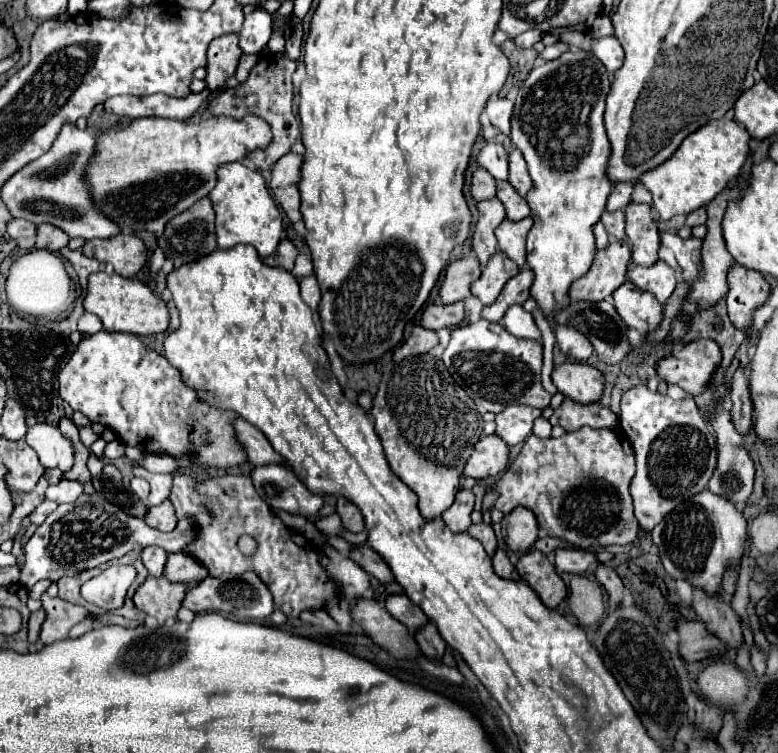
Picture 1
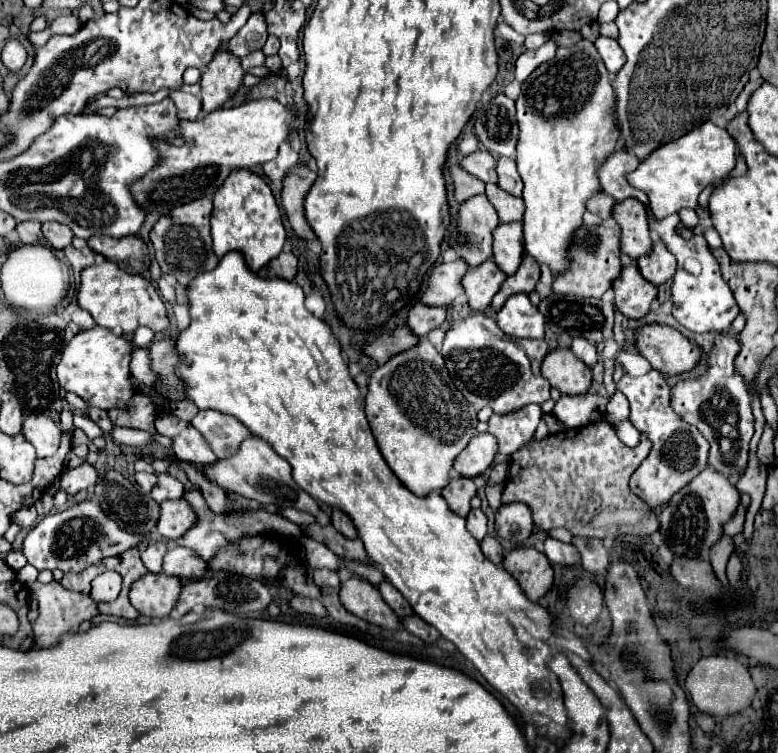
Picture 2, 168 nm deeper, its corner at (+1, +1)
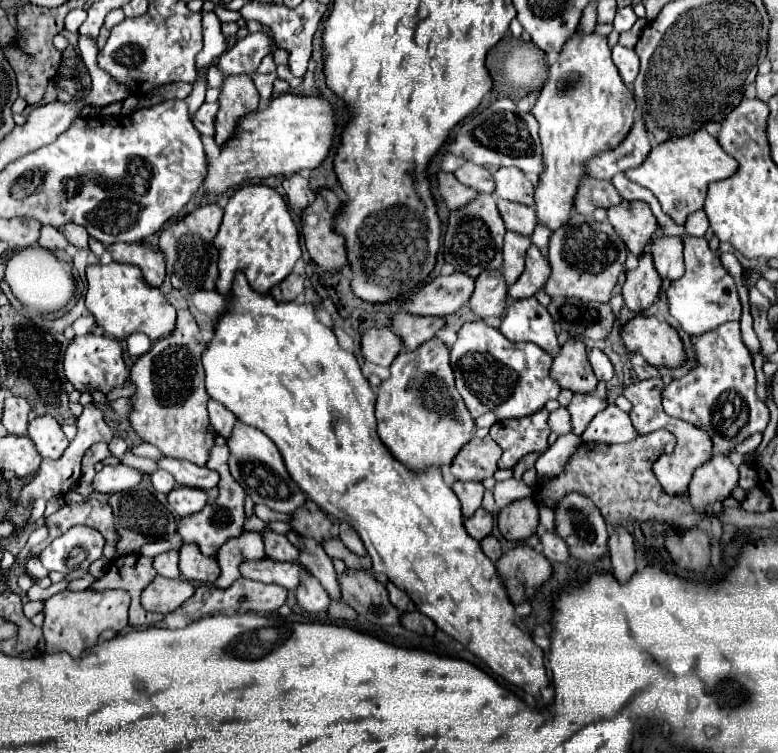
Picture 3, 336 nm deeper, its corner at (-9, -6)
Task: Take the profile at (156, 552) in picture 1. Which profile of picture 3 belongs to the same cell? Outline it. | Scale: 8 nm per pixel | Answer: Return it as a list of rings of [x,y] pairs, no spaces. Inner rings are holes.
[[[169,550],[169,552],[163,552],[163,554],[155,556],[153,566],[155,566],[157,574],[161,574],[165,578],[179,578],[181,576],[179,552],[177,550]]]

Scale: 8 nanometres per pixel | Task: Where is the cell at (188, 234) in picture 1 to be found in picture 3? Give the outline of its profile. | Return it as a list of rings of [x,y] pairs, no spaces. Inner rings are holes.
[[[207,204],[207,206],[193,210],[183,220],[171,224],[169,228],[165,228],[161,232],[159,248],[165,256],[167,274],[169,274],[173,288],[189,292],[189,294],[193,294],[197,290],[213,290],[215,288],[219,252],[211,240],[219,230],[221,218],[223,218],[223,210],[217,204]]]

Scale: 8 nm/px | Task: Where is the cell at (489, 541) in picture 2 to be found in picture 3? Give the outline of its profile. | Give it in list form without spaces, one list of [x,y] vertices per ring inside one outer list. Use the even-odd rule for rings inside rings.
[[[489,534],[489,536],[485,536],[481,542],[481,550],[485,552],[485,556],[489,558],[489,560],[497,560],[497,556],[501,556],[501,544],[499,544],[499,540],[493,536],[493,534]]]

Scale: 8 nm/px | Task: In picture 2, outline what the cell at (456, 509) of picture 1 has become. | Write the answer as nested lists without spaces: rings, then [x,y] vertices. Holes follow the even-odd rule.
[[[455,477],[449,481],[449,485],[445,489],[441,489],[441,497],[447,501],[449,509],[459,515],[459,517],[467,517],[469,513],[469,503],[475,497],[475,483],[473,479],[467,477]]]

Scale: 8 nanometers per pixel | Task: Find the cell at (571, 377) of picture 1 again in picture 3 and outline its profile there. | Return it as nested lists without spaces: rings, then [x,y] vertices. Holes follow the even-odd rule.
[[[575,338],[567,340],[553,358],[551,376],[561,388],[579,394],[587,394],[597,386],[597,378],[593,376],[591,364],[587,360],[587,348],[581,340]]]

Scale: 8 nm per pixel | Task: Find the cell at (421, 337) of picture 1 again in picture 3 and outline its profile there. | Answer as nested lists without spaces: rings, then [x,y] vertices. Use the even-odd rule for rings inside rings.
[[[371,328],[361,336],[361,354],[365,356],[365,360],[385,368],[391,366],[401,348],[401,338],[395,336],[389,328]]]

